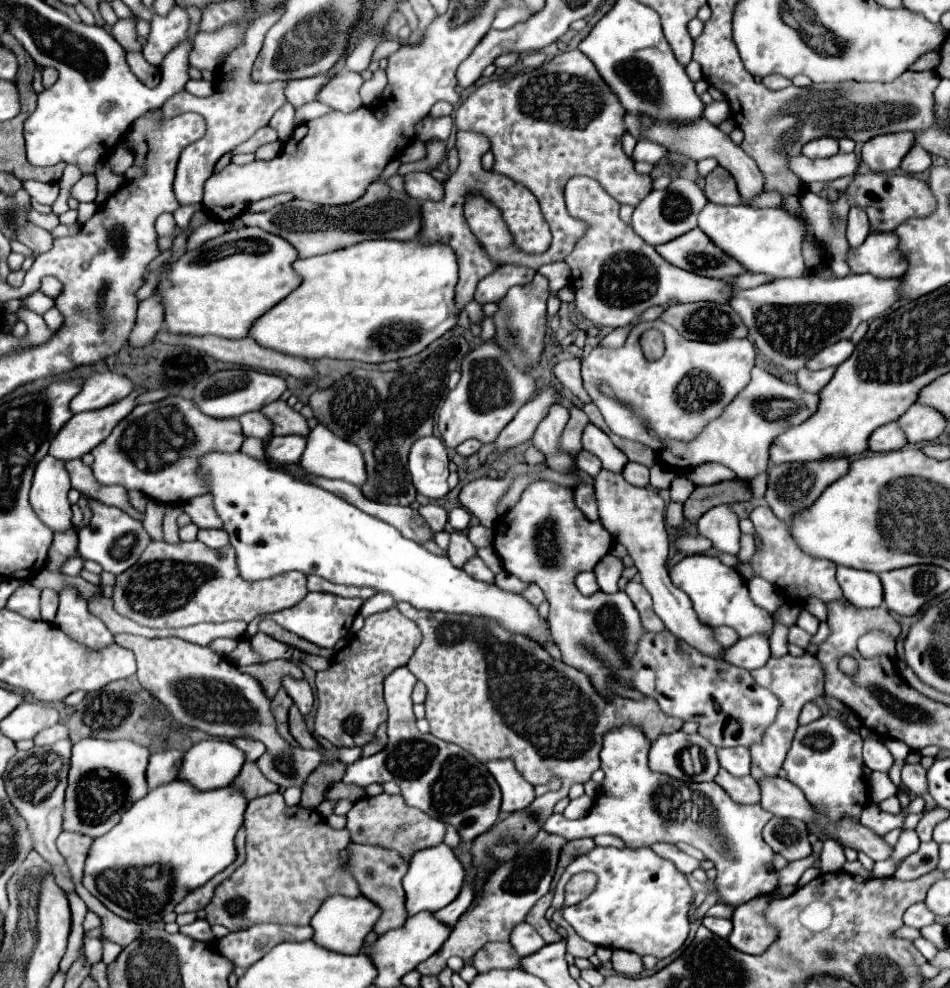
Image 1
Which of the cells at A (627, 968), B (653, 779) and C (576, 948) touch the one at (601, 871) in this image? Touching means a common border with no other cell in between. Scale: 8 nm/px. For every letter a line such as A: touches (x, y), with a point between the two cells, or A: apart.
A: touches (628, 951)
B: touches (638, 847)
C: touches (574, 928)

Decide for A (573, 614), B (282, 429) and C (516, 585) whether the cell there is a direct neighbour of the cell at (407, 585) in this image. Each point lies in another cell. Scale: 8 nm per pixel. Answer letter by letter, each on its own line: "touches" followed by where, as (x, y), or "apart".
A: touches (550, 629)
B: apart
C: touches (506, 589)

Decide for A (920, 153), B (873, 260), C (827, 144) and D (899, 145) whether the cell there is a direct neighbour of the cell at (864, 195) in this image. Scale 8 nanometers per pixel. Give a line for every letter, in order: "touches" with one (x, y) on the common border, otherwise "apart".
A: touches (908, 174)
B: touches (885, 231)
C: apart
D: touches (882, 172)

